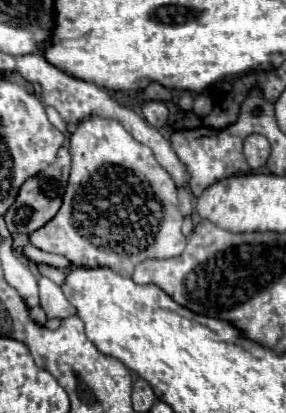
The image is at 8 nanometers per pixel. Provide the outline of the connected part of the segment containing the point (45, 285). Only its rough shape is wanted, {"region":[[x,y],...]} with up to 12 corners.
{"region":[[41,277],[39,297],[49,319],[75,315],[57,283]]}

